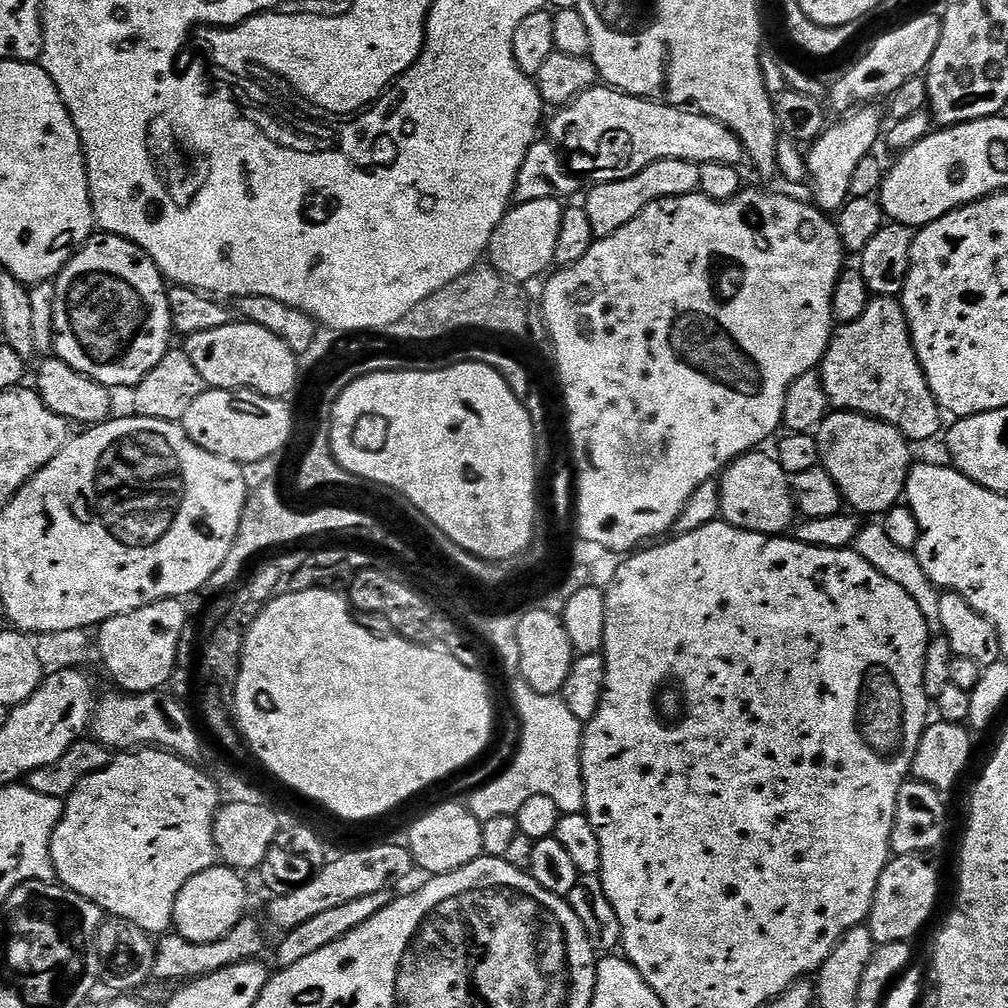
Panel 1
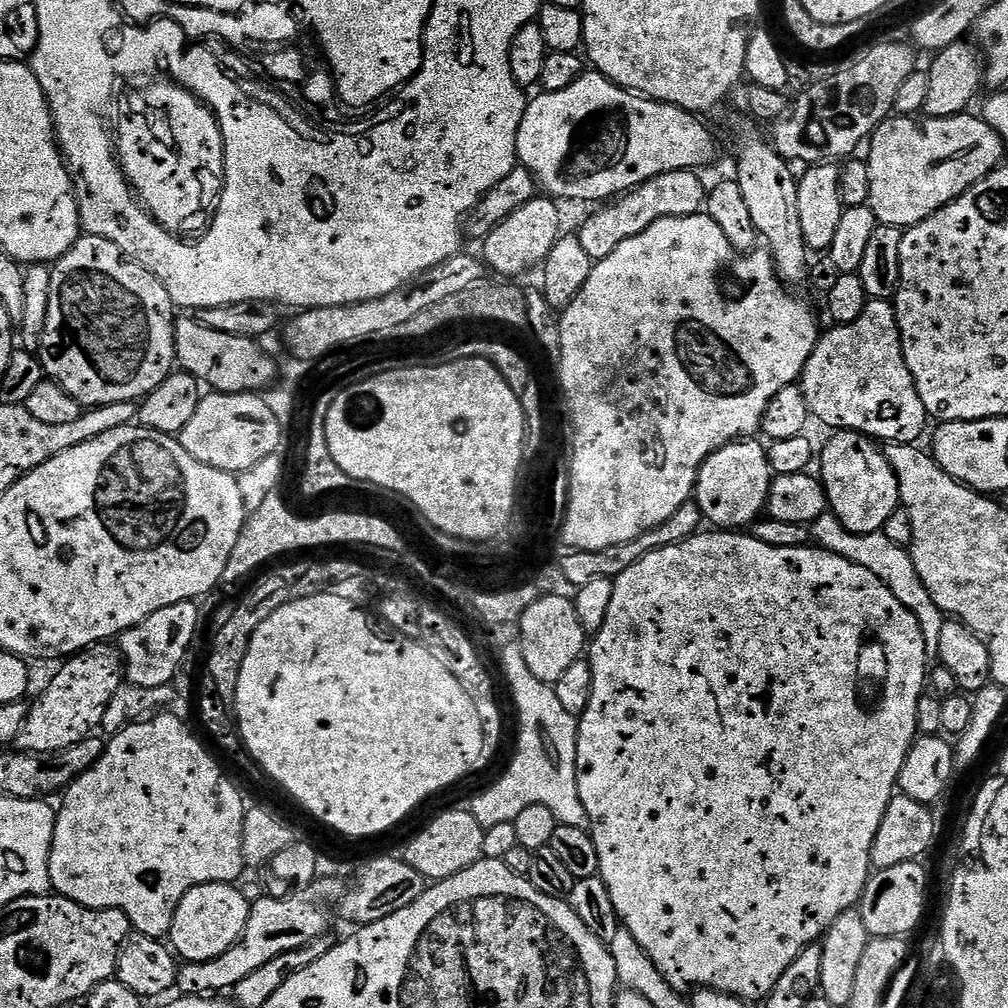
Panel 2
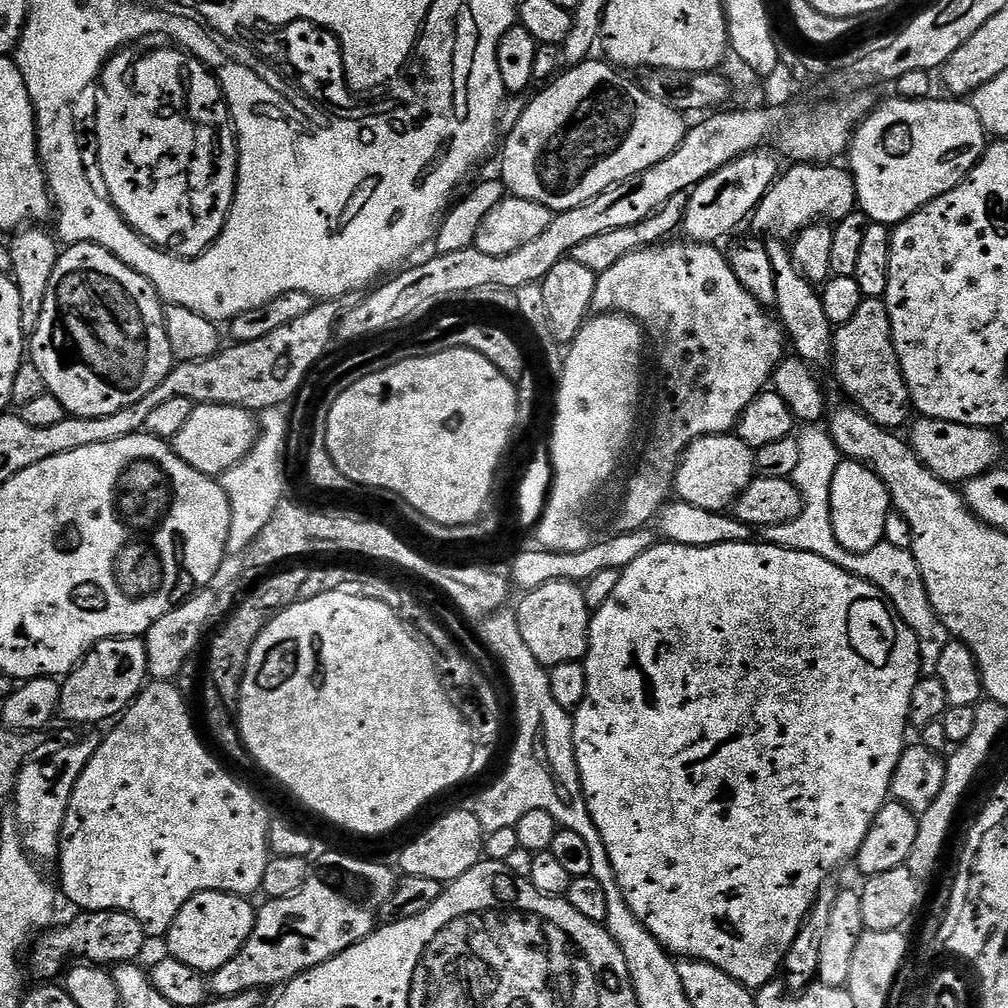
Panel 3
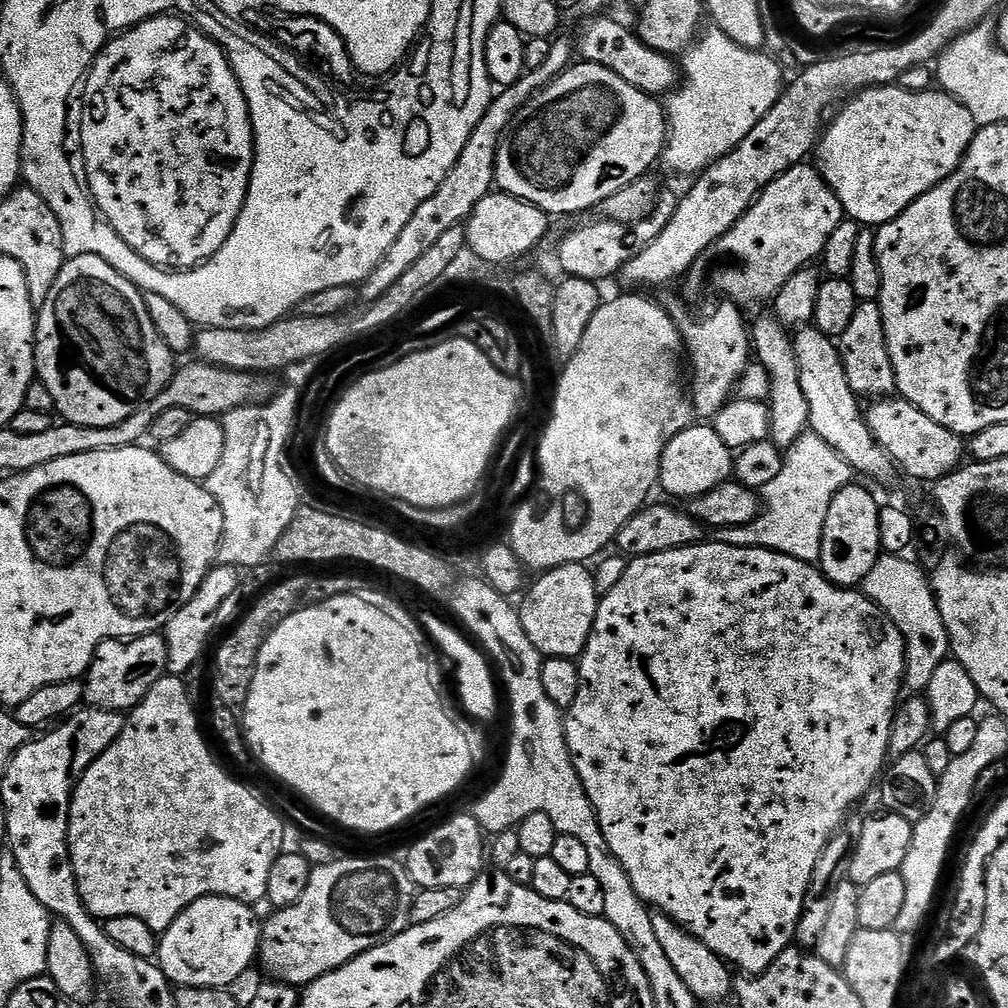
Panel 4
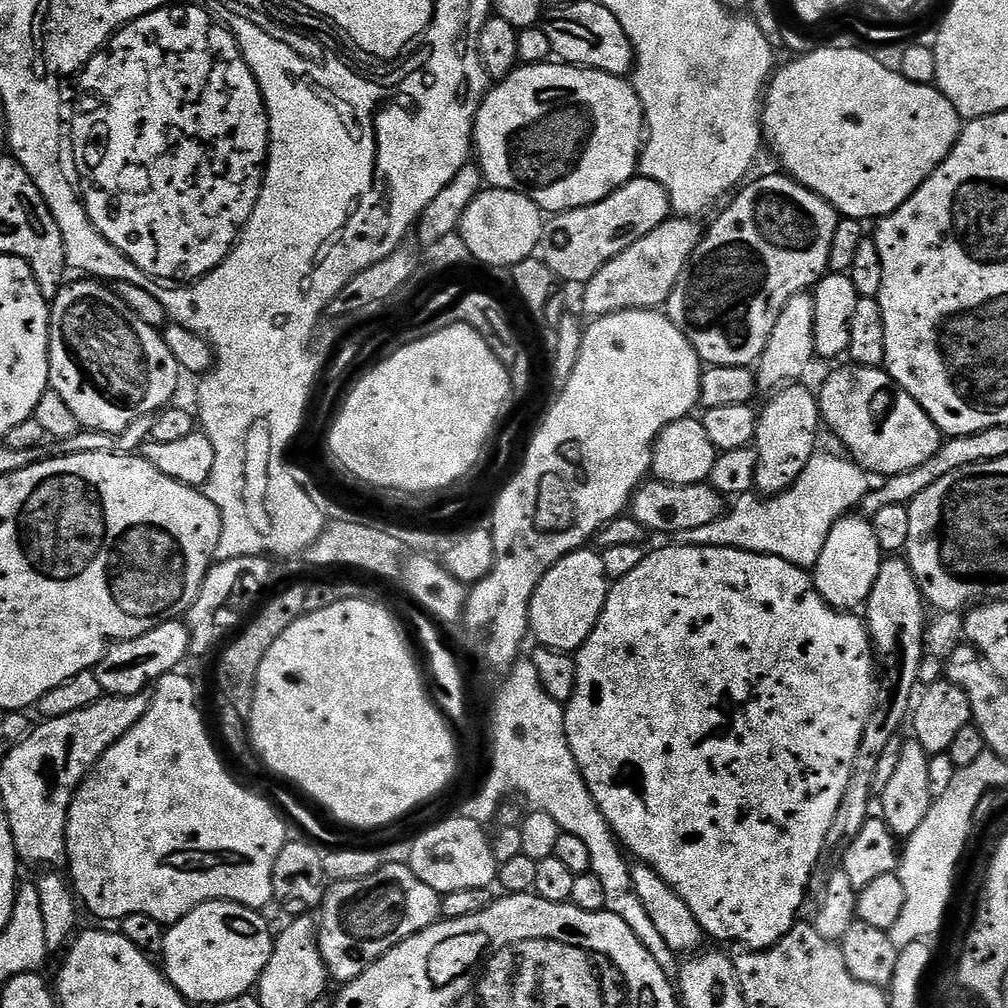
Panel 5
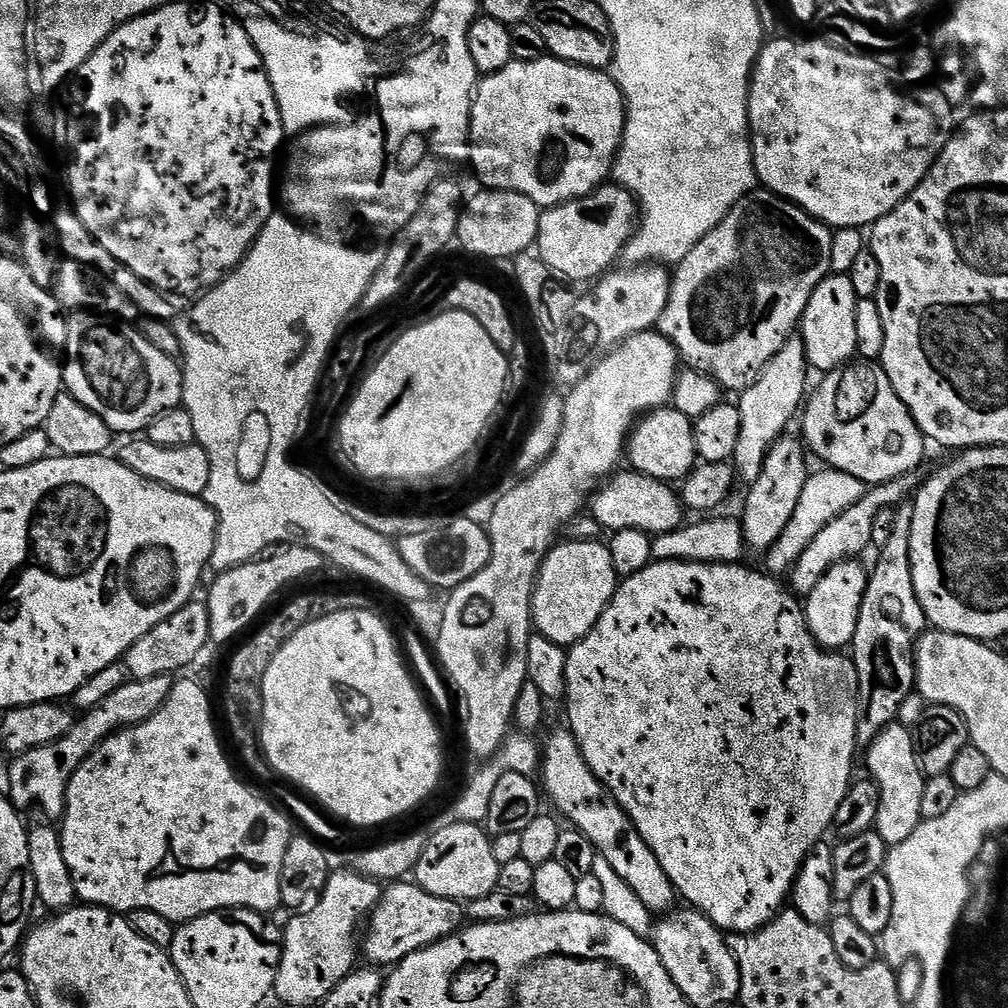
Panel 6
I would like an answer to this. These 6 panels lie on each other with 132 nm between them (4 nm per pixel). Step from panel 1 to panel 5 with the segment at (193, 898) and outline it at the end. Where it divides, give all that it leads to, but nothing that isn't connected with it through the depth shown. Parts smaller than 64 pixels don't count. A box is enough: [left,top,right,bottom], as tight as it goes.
[162,900,274,1006]

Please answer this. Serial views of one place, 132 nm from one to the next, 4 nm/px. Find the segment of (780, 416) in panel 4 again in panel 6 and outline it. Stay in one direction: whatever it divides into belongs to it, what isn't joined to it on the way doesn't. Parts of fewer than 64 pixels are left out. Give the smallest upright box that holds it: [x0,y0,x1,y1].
[740,434,810,553]

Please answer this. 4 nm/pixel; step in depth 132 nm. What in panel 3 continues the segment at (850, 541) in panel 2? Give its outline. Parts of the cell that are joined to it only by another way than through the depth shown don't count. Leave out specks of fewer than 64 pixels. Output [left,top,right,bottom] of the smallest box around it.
[763,427,950,676]

